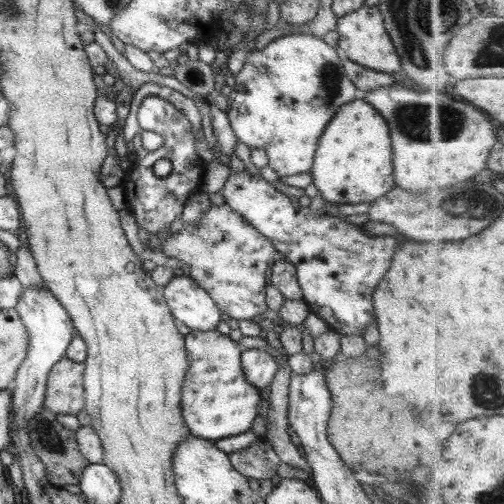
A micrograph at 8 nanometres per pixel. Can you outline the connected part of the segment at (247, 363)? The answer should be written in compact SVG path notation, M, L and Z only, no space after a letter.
M243 350L240 352L240 365L245 381L257 389L265 388L271 383L278 364L267 352L261 350Z

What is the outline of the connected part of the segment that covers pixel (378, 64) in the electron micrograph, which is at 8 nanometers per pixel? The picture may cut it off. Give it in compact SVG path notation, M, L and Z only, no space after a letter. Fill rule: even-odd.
M363 5L349 14L338 17L336 32L338 34L336 49L341 49L343 55L349 61L353 61L353 63L375 72L385 72L386 74L400 77L400 60L389 35L385 32L381 13L379 13L376 6Z

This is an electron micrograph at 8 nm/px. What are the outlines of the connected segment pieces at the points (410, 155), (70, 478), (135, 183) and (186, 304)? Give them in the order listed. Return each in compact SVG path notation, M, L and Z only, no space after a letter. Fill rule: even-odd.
M389 85L359 97L385 119L391 140L393 182L410 193L427 188L454 189L488 168L489 156L498 144L497 130L485 111L473 104L457 102L449 94Z
M42 408L33 420L28 424L29 442L45 468L48 485L54 488L61 488L65 484L79 484L81 472L89 464L78 450L78 444L74 431L63 428L56 421L55 414Z
M155 96L143 98L137 110L137 123L142 131L151 131L162 137L163 145L161 149L151 154L142 148L138 135L133 137L132 170L125 175L122 194L125 194L127 202L135 200L131 202L129 212L135 217L136 225L145 229L147 234L162 237L168 233L169 224L179 218L191 194L199 192L205 164L195 154L195 137L190 133L189 121L170 103ZM162 158L171 162L171 171L167 177L157 177L151 169L155 161Z
M172 276L162 295L172 316L190 330L210 331L220 320L211 297L189 276Z

